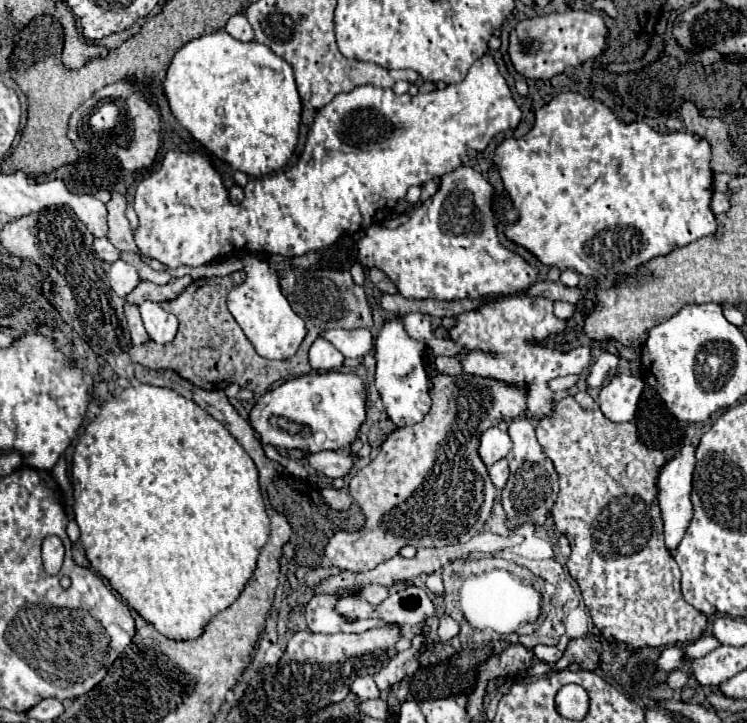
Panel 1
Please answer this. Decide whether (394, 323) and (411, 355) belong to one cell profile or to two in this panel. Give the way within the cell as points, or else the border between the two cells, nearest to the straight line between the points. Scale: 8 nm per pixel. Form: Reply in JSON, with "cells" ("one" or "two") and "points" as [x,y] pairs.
{"cells":"one","points":[[393,342]]}

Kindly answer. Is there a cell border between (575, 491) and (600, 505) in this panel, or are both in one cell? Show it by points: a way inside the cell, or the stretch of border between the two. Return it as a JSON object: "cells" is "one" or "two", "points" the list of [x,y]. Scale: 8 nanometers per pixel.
{"cells":"one","points":[[594,484]]}

